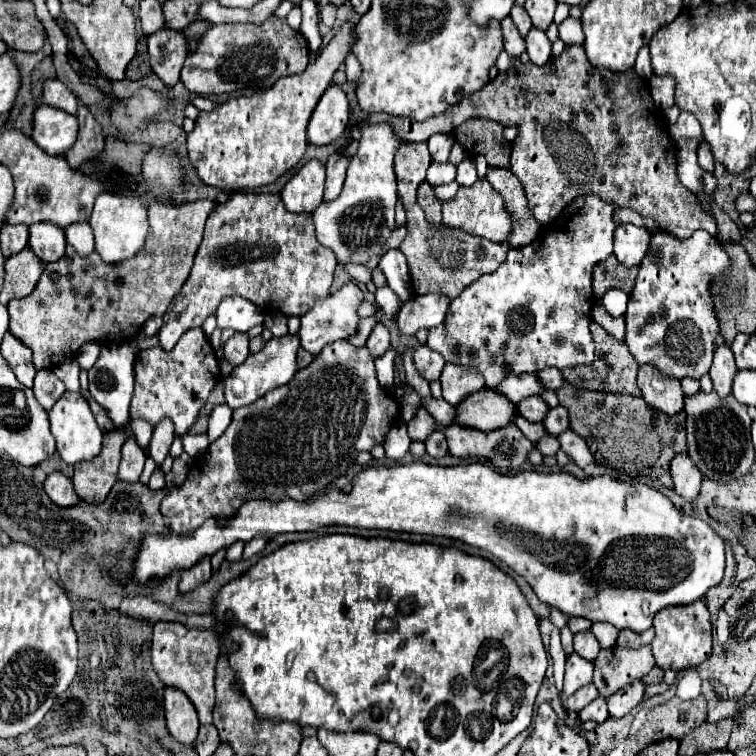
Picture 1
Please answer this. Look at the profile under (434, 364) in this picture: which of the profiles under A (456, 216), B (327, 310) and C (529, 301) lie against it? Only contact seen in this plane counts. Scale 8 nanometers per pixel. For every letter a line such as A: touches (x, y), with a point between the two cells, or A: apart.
A: apart
B: apart
C: touches (435, 351)

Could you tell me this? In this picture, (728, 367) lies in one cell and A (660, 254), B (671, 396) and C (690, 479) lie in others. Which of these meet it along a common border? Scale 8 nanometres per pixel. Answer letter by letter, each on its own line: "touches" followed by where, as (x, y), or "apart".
A: touches (712, 359)
B: apart
C: apart

